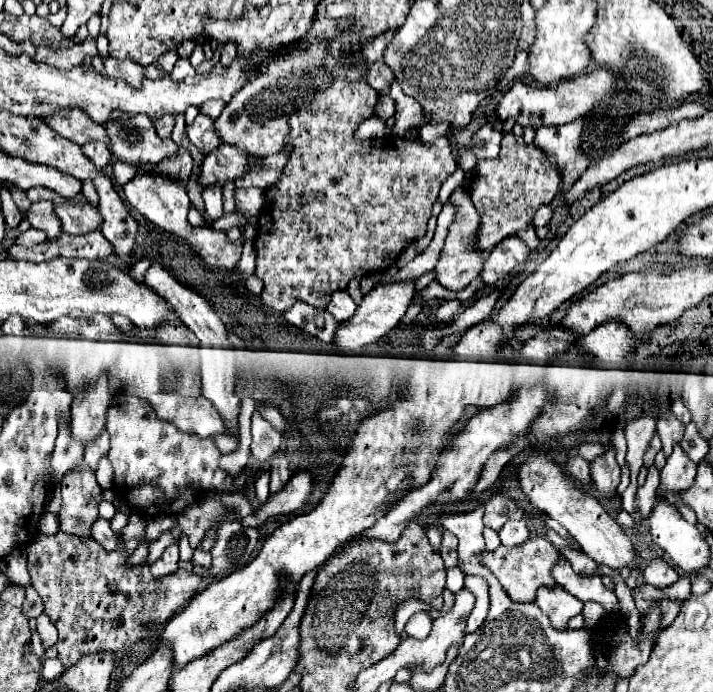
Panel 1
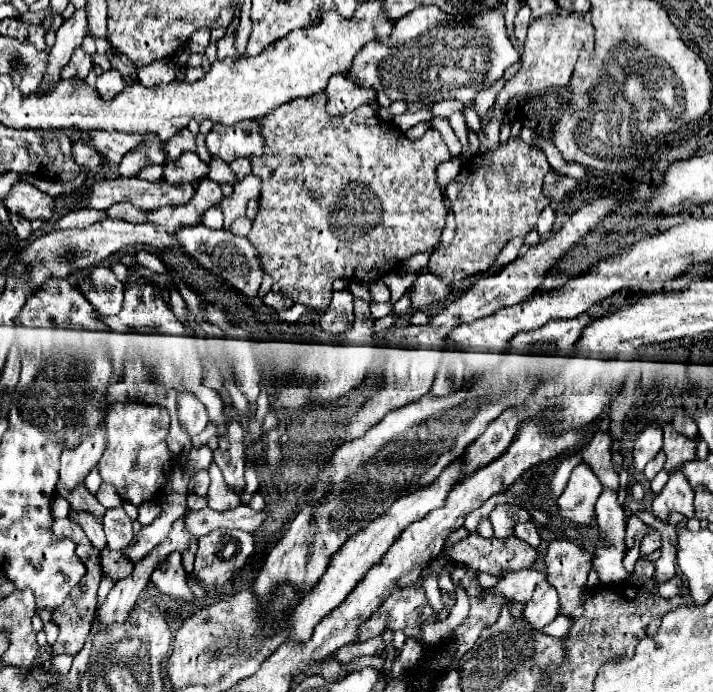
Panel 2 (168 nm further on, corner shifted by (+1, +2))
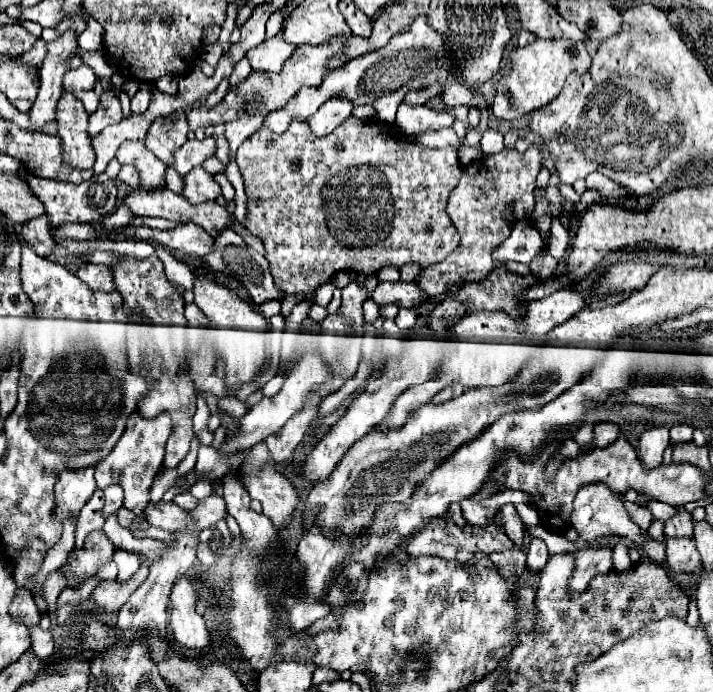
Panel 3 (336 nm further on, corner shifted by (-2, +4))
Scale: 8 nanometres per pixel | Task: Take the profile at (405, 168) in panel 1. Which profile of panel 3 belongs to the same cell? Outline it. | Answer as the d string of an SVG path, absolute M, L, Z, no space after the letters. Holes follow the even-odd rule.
M348 116L332 134L328 134L324 138L318 138L318 136L312 134L306 120L292 120L284 134L274 134L270 128L256 130L238 148L236 164L238 164L240 174L244 178L246 196L248 196L248 216L246 216L244 226L264 242L264 250L266 250L266 258L270 262L270 272L274 276L274 284L284 294L306 294L306 292L326 284L336 272L342 272L342 270L372 276L372 274L378 274L378 270L384 268L384 266L398 266L400 268L400 266L404 266L408 262L418 262L420 266L426 268L430 264L436 264L436 262L444 260L460 242L460 234L452 226L452 222L450 222L450 218L446 214L448 194L454 190L454 186L456 186L456 182L460 178L460 170L462 170L456 148L454 146L446 146L446 148L438 148L438 150L424 148L424 146L412 142L410 136L406 136L396 124L388 124L388 122L382 122L382 120L364 120L364 118Z

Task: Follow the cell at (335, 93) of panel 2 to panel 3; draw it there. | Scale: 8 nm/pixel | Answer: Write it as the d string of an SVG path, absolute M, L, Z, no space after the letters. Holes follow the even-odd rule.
M330 98L330 102L324 102L316 114L310 118L310 130L316 136L330 134L336 126L344 122L354 110L354 104L348 98Z

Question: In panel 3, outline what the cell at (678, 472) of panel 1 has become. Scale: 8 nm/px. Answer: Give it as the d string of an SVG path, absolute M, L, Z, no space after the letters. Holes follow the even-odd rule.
M676 506L676 514L664 522L666 536L686 536L692 538L694 534L694 518L684 506Z

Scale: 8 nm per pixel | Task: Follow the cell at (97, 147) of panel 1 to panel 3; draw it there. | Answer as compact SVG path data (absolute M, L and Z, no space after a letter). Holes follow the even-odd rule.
M64 92L56 108L58 136L64 142L64 160L76 168L92 168L96 152L88 136L88 112L72 92Z

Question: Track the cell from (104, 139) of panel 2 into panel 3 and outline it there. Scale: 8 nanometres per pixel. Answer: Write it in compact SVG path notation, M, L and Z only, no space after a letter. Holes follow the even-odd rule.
M126 140L124 144L120 144L116 158L120 160L120 164L132 164L140 170L140 186L144 188L164 186L166 166L146 148L142 140Z

